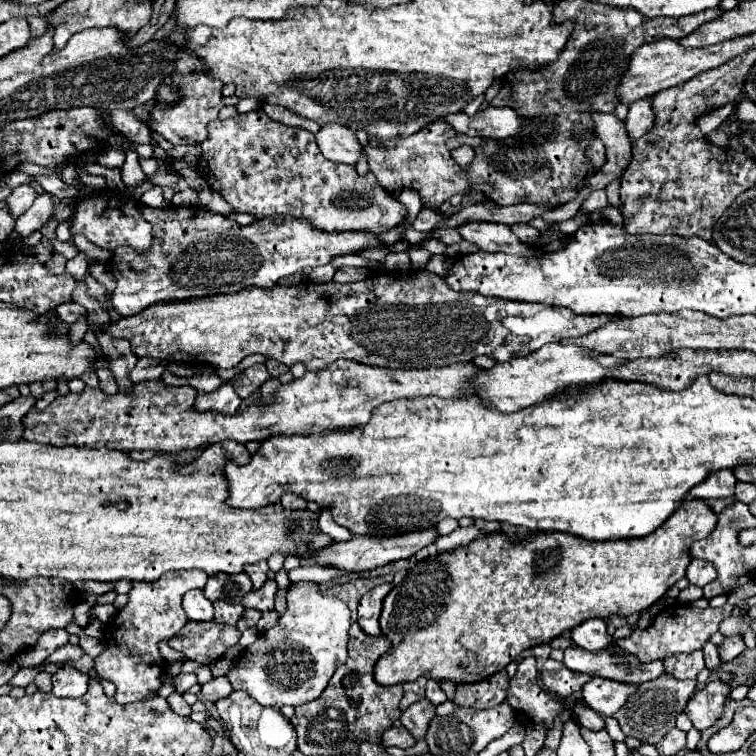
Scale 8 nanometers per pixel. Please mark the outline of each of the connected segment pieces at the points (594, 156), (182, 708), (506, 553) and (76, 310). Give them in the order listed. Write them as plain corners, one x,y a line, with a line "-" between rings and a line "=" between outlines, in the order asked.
594,140
594,142
592,142
592,146
588,146
588,148
586,148
586,156
592,160
594,168
596,168
596,170
600,170
600,166
604,166
604,162
606,162
602,142
600,142
600,140
=
172,692
168,698
166,698
166,702
168,702
168,706
170,706
170,710
172,712
178,712
178,714
182,714
182,716
190,716
190,706
184,702
184,698
182,698
182,694
178,694
178,692
=
694,498
694,500
684,500
682,506
658,530
654,530
652,534
648,534
644,538
616,540
616,542
584,542
582,538
576,538
572,534
560,534
560,532
534,532
534,534
528,534
524,538
494,532
494,534
478,536
468,546
460,546
456,550
430,556
430,558
418,562
412,570
408,570
402,586
392,588
390,594
384,598
384,608
382,608
382,614
380,614
380,628
382,628
382,634
386,634
392,640
392,648
376,664
376,670
374,670
376,682
380,682
384,686
390,686
390,684
402,684
402,682
416,680
418,676
434,678
438,682
440,680
450,680
454,684
458,684
458,682
478,682
482,678
488,678
496,670
504,670
508,662
512,662
514,658
518,658
522,654
522,650
544,644
544,642
550,642
550,640
558,638
562,632
572,630
574,626
578,626
586,618
592,618
592,616
608,618
610,614
630,616
634,612
642,612
648,606
652,606
654,602
658,602
670,586
674,586
680,578
686,576
686,568
692,560
692,556
690,556
692,542
708,538
708,534
716,528
716,518
718,516
714,514
714,510
702,498
=
64,302
64,304
56,306
56,314
58,314
58,318
60,318
62,322
72,324
72,322
76,322
80,316
86,316
86,310
84,310
80,304
76,304
76,302

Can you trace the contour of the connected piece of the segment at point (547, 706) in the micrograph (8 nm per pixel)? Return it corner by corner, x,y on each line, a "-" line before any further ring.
534,656
524,658
518,664
516,676
510,680
506,702
517,712
530,716
532,722
544,722
548,728
552,726
552,718
562,712
564,704
554,700
548,692
544,692
536,682
536,660

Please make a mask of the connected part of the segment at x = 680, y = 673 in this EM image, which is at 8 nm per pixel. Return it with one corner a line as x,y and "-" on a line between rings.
702,650
692,654
674,654
672,658
664,660
666,672
676,678
696,678
696,674
704,668
704,654

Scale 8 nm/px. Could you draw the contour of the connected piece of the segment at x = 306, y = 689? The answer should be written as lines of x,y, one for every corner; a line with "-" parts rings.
296,582
290,586
286,602
288,610
278,624
262,632
228,672
234,690
244,690
256,702
272,708
302,706
316,700
334,670
348,658
350,608
342,600
322,594
314,582

